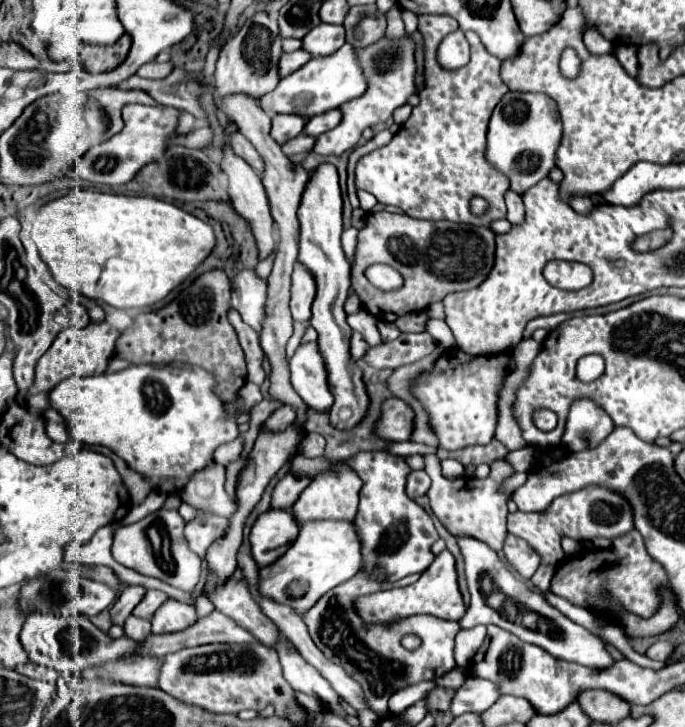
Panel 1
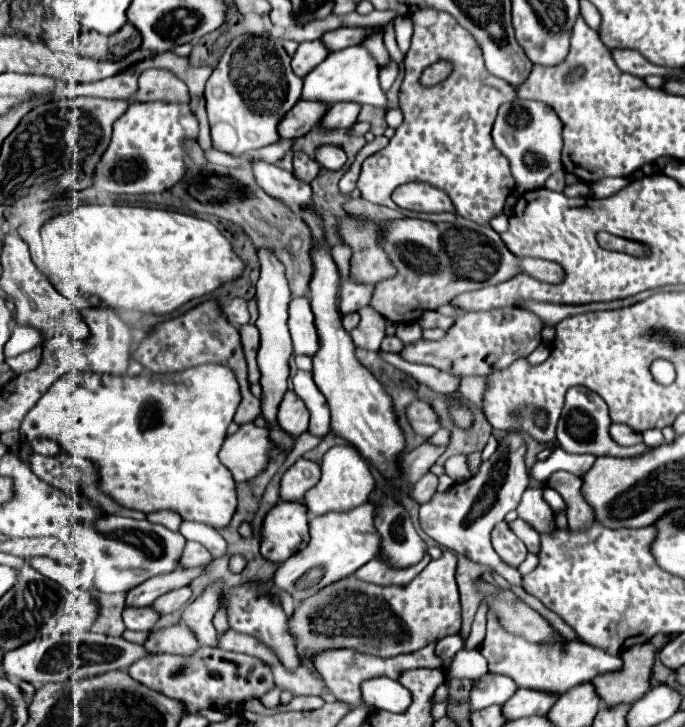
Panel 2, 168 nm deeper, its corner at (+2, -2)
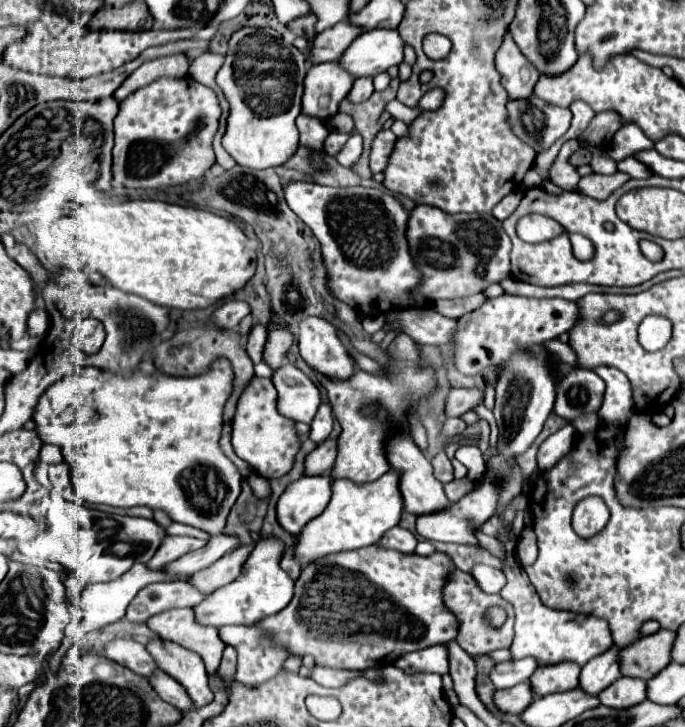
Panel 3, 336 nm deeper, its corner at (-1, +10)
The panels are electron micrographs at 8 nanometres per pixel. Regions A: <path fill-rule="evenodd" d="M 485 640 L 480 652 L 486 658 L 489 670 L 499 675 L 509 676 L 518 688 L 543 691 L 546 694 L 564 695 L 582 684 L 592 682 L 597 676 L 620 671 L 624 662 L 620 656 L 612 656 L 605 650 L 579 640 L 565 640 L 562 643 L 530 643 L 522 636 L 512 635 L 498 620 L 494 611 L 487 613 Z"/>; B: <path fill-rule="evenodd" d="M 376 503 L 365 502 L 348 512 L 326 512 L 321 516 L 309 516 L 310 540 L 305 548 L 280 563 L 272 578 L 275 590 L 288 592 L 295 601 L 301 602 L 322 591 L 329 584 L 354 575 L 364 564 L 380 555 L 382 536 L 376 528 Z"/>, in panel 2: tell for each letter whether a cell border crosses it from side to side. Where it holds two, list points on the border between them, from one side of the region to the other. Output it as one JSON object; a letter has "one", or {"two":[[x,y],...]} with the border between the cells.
{"A":"one","B":"one"}

